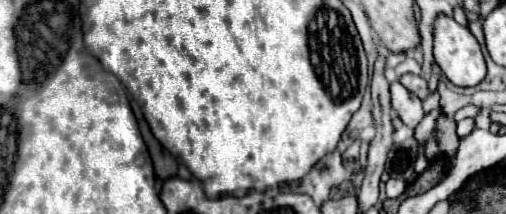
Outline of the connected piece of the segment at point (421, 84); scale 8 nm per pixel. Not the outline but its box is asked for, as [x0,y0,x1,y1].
[400,73,428,99]

